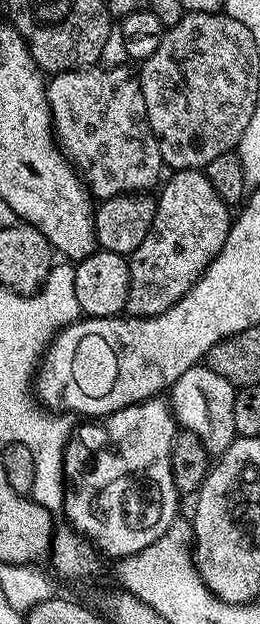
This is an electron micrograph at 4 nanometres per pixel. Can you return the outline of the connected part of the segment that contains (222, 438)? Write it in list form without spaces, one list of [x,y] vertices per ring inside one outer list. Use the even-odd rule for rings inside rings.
[[[206,366],[186,370],[178,382],[170,389],[170,407],[181,429],[193,432],[204,443],[209,454],[224,452],[236,439],[238,433],[234,426],[234,398],[238,389],[222,374],[214,374]]]

